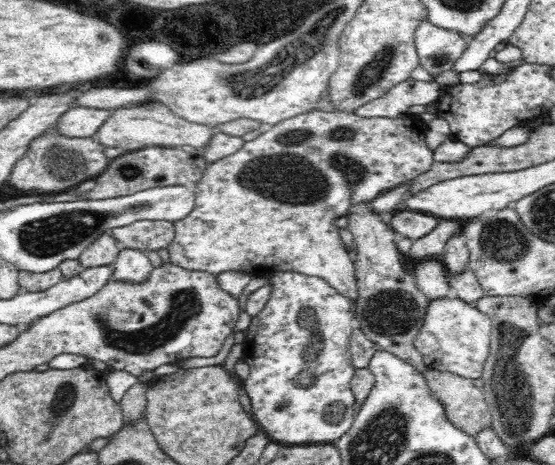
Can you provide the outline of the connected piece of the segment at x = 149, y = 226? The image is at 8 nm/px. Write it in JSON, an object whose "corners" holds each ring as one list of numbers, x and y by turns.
{"corners":[[139,220,121,228,113,228,111,235,123,246,146,251,167,249,175,238,174,224]]}

